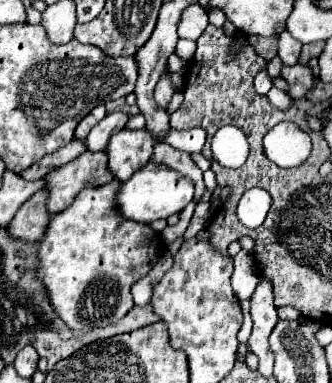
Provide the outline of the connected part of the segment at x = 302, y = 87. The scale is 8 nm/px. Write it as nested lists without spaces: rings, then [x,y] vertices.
[[[302,64],[284,66],[282,72],[280,72],[280,76],[288,82],[286,94],[290,94],[292,98],[304,98],[306,92],[314,86],[312,70],[308,66],[302,66]]]

